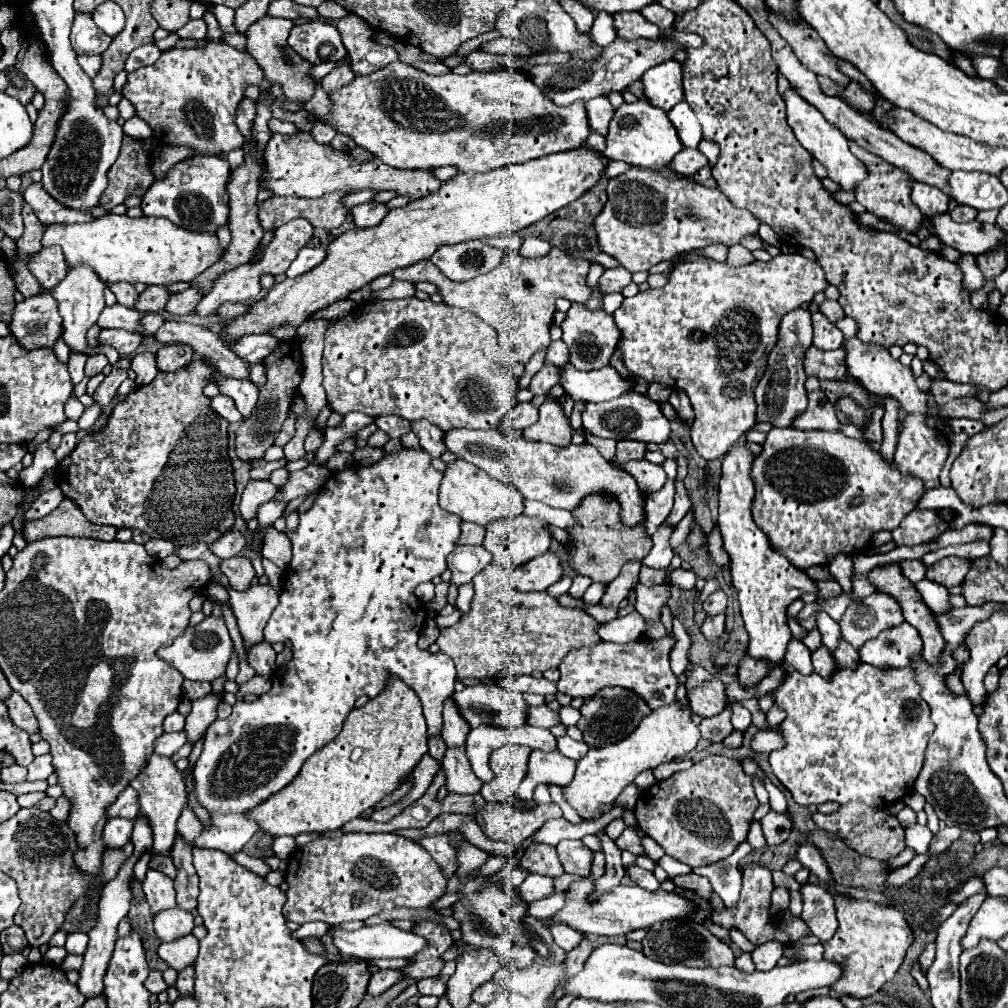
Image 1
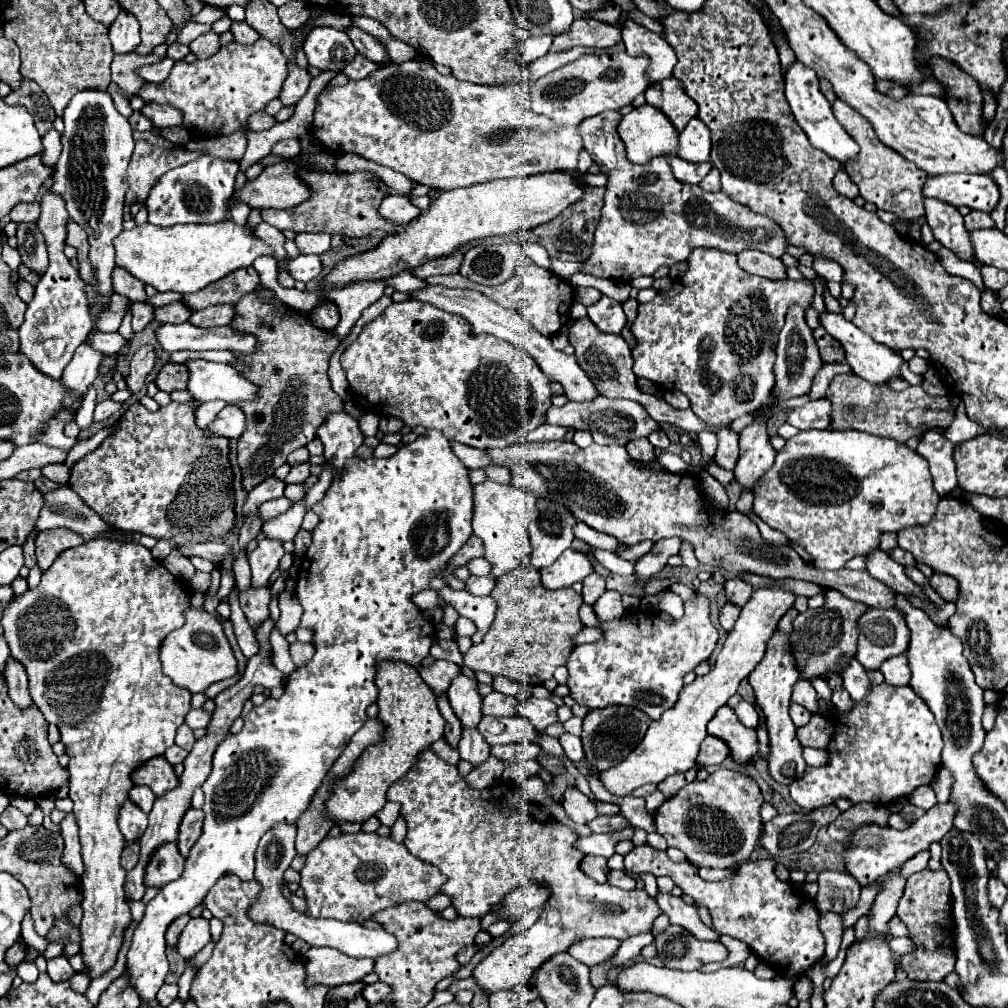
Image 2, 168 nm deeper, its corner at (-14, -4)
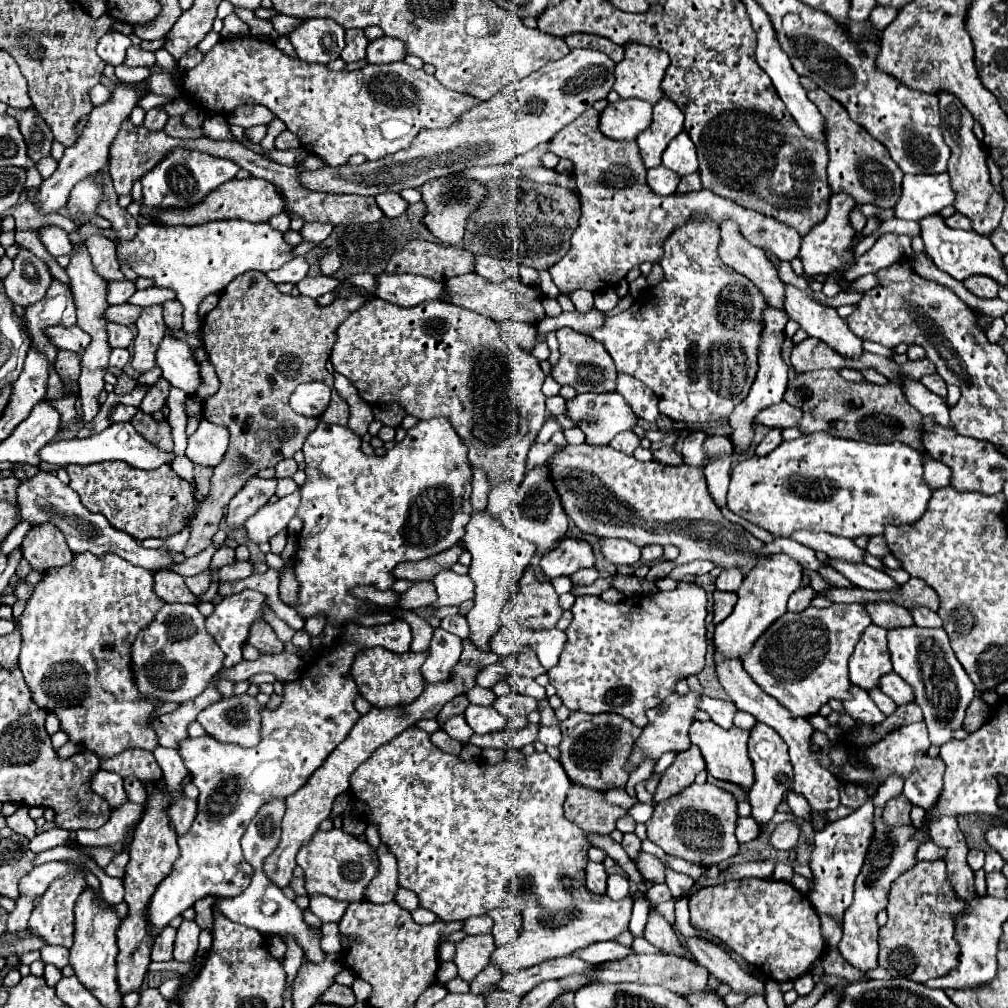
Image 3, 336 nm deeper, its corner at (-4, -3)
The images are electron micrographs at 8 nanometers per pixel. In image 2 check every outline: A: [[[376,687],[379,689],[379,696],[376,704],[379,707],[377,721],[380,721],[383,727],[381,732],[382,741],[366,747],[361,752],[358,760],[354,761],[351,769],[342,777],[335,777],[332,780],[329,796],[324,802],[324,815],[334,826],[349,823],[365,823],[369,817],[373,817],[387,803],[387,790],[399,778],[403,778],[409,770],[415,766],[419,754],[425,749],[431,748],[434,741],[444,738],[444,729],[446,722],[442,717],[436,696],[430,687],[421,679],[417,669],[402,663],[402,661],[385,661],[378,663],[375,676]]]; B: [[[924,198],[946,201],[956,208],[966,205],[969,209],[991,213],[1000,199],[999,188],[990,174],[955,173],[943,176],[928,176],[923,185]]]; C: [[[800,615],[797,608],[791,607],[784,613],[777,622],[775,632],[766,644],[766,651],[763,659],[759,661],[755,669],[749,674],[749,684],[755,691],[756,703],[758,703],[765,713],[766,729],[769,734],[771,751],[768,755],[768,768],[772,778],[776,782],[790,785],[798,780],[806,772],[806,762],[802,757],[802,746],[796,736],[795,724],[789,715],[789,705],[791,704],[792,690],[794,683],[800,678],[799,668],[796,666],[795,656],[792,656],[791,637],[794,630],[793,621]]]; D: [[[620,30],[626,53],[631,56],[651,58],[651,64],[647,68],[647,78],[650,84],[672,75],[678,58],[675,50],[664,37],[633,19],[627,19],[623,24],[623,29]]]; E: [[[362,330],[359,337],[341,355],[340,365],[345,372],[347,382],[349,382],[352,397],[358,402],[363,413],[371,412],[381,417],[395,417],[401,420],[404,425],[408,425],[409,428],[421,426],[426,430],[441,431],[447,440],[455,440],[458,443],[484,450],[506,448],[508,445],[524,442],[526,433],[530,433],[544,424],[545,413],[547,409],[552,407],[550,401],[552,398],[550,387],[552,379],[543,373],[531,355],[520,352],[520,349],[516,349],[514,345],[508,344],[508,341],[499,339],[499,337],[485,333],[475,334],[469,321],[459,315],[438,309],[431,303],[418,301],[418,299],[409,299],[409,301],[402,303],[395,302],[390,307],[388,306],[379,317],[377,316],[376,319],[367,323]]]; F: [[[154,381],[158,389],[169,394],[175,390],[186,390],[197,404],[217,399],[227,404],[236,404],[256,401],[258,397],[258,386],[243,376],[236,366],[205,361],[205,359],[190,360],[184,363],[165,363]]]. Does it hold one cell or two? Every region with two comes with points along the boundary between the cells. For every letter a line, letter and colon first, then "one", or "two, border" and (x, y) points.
A: one
B: one
C: one
D: one
E: one
F: two, border (186, 362), (187, 376), (186, 389)

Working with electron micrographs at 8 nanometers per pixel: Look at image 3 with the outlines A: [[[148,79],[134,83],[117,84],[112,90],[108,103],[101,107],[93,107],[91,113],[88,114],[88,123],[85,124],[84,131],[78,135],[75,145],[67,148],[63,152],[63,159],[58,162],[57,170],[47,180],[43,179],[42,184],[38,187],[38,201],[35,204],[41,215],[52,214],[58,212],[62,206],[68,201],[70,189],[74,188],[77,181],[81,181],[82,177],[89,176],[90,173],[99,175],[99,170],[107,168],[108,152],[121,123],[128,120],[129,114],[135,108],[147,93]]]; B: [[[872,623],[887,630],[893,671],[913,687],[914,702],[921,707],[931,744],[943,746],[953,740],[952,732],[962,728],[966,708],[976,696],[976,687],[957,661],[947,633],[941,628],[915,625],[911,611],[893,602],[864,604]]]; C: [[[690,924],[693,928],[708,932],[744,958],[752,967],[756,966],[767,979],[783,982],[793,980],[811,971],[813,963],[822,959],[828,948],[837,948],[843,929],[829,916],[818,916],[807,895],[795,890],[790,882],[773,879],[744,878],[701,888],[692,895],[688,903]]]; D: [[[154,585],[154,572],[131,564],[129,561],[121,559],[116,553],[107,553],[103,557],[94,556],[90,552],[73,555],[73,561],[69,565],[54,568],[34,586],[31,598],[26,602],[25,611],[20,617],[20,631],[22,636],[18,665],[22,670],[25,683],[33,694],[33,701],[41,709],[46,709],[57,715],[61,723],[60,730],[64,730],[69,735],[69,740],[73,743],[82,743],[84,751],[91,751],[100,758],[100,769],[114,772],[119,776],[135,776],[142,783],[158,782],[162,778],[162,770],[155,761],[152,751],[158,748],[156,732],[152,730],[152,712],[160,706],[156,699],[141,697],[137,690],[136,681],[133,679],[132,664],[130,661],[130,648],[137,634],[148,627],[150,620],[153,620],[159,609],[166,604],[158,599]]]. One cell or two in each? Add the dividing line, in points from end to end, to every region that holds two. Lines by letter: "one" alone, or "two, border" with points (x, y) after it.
A: one
B: two, border (914, 625), (892, 627), (887, 631)
C: two, border (820, 917), (822, 938), (828, 947)
D: two, border (151, 751), (130, 747), (119, 754), (100, 759)

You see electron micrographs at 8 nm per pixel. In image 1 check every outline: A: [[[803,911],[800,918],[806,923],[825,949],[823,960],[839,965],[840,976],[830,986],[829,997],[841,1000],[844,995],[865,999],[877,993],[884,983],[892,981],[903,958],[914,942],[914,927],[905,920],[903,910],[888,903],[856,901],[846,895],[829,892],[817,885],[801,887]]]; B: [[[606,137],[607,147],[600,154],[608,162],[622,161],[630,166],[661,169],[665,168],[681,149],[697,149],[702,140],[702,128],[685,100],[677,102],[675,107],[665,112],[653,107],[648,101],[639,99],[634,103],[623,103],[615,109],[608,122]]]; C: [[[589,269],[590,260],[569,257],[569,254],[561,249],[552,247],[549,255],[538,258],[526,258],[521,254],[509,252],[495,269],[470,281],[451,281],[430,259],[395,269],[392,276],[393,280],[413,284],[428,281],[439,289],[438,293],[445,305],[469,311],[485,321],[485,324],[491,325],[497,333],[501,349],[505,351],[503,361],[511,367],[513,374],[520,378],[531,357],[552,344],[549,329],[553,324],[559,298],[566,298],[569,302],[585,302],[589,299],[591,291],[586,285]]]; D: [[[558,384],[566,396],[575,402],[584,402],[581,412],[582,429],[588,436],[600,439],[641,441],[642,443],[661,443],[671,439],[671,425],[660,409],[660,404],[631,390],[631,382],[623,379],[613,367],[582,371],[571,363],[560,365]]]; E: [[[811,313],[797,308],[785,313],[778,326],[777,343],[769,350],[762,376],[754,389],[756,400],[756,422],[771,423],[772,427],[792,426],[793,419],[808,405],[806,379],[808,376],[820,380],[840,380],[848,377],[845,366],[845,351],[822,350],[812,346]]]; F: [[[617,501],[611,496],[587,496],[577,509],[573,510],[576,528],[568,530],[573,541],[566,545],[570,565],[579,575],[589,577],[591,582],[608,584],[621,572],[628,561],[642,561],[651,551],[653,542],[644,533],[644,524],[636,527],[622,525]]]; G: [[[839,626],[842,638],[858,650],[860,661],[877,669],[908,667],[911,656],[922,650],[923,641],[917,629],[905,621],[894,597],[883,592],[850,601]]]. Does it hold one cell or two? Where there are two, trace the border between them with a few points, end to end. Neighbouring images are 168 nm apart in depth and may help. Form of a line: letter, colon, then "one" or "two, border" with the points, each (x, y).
A: two, border (832, 892), (837, 926), (834, 933), (823, 944)
B: two, border (667, 112), (666, 117), (672, 124), (678, 139), (684, 147)
C: one
D: two, border (631, 390), (609, 400), (585, 403)
E: two, border (812, 346), (805, 352), (803, 357), (804, 373), (807, 376)
F: one
G: two, border (904, 621), (886, 628), (857, 649)

